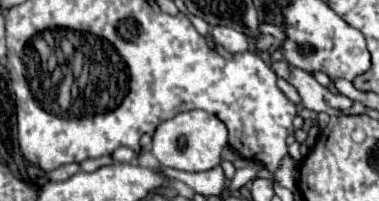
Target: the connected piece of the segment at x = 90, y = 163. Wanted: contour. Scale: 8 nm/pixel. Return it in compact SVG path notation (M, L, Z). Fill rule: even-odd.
M103 156L103 158L95 158L95 160L85 160L85 162L81 162L79 166L81 166L83 172L93 172L93 170L105 166L105 164L111 164L111 162L113 162L113 160L111 160L109 156Z

